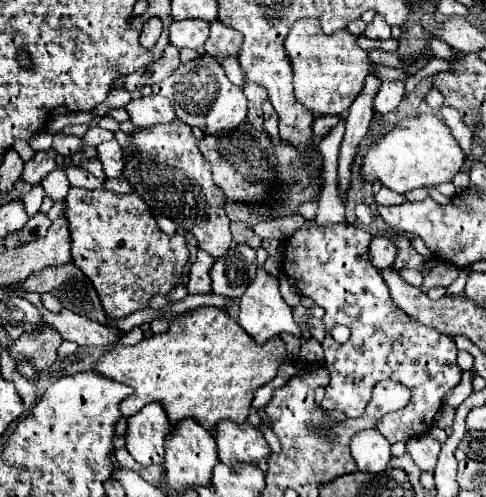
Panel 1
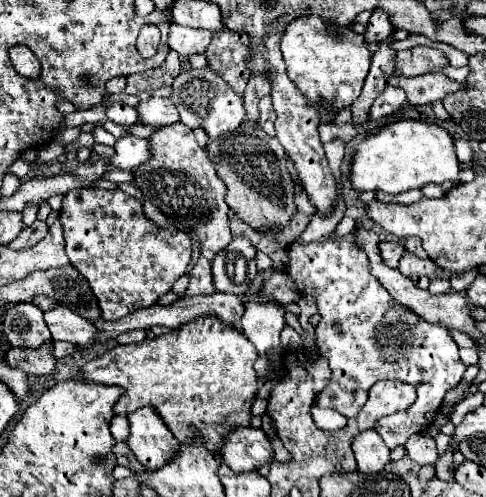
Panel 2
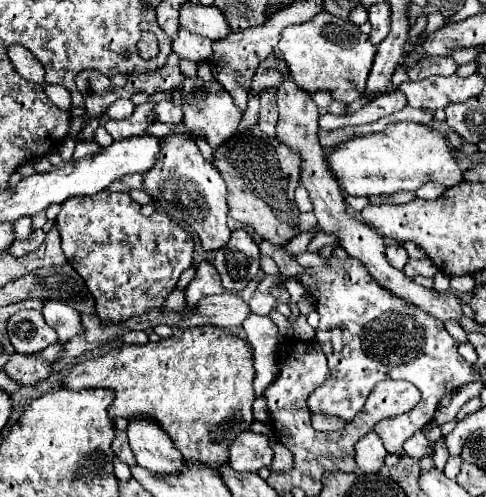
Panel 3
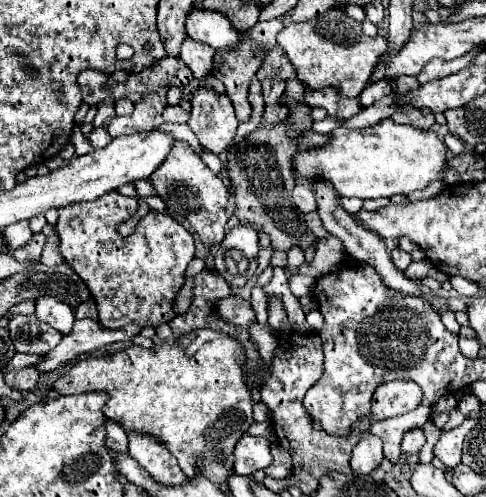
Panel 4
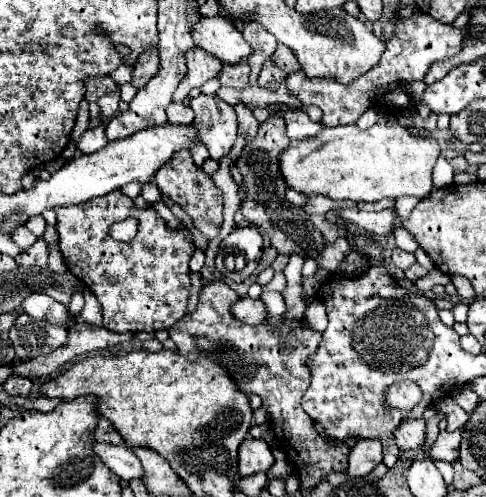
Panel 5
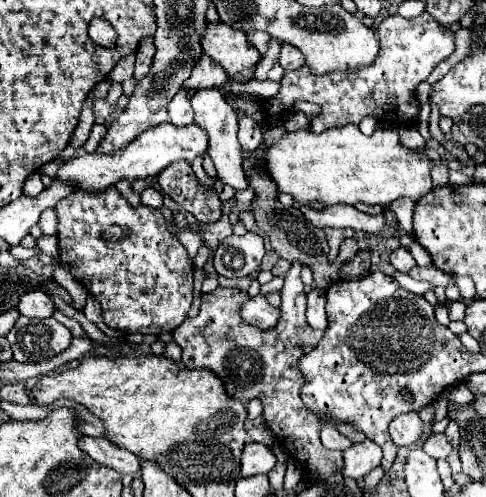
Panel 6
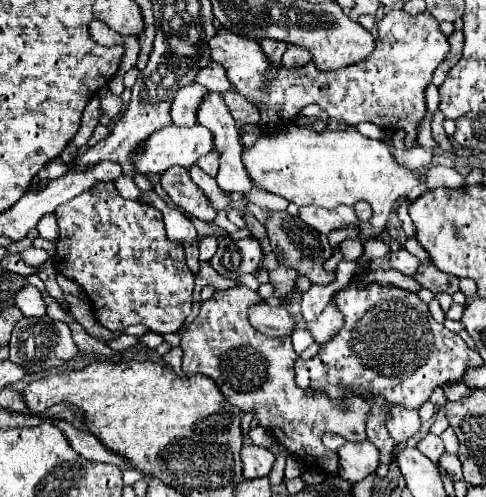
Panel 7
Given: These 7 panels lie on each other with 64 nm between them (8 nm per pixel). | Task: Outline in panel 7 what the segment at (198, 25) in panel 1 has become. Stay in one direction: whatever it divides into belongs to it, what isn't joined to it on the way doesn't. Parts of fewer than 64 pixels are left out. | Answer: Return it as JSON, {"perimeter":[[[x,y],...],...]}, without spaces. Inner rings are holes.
{"perimeter":[[[210,62],[208,68],[200,70],[198,76],[196,76],[196,82],[206,86],[210,92],[218,92],[218,94],[224,94],[224,92],[228,92],[232,88],[224,68],[220,64],[216,64],[216,62]]]}

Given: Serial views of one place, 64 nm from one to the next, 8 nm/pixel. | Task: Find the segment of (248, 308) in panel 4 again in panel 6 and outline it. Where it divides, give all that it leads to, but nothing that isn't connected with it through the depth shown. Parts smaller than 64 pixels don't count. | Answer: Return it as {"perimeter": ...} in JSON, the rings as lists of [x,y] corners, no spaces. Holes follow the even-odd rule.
{"perimeter":[[[258,294],[256,298],[250,298],[244,304],[242,316],[248,324],[252,324],[260,330],[272,330],[272,328],[276,328],[278,320],[280,320],[280,310],[270,306],[268,300],[262,294]]]}

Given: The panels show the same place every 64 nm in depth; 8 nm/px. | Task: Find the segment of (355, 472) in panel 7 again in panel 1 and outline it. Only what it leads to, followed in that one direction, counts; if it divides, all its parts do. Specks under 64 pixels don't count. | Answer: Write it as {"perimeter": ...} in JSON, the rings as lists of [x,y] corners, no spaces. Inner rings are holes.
{"perimeter":[[[364,430],[356,432],[356,436],[350,442],[352,458],[358,464],[360,472],[380,474],[386,470],[390,462],[390,444],[384,440],[384,436],[378,430]]]}

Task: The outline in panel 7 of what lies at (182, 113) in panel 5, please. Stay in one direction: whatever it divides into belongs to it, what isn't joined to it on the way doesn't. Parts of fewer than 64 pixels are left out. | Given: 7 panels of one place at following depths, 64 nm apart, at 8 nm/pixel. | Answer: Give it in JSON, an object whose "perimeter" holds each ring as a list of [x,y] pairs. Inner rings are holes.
{"perimeter":[[[192,82],[180,88],[172,102],[172,122],[176,126],[194,126],[200,102],[208,96],[208,88]]]}

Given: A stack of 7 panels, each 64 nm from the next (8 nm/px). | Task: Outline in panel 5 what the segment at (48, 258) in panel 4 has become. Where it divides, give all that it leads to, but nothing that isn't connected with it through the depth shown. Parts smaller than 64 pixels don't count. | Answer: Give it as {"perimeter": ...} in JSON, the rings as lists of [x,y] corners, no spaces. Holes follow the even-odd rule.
{"perimeter":[[[56,246],[50,248],[50,270],[56,272],[56,274],[64,274],[66,272],[66,266],[64,266],[64,260],[62,260],[62,254]]]}

